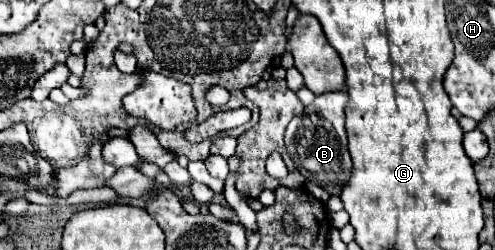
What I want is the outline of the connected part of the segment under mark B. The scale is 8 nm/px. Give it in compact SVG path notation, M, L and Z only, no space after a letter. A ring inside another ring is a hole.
M344 90L316 96L316 100L306 106L300 116L290 120L284 136L286 150L300 174L308 182L324 188L330 196L340 196L344 184L352 174L352 158L348 152L348 136L344 128L346 102L348 94Z

